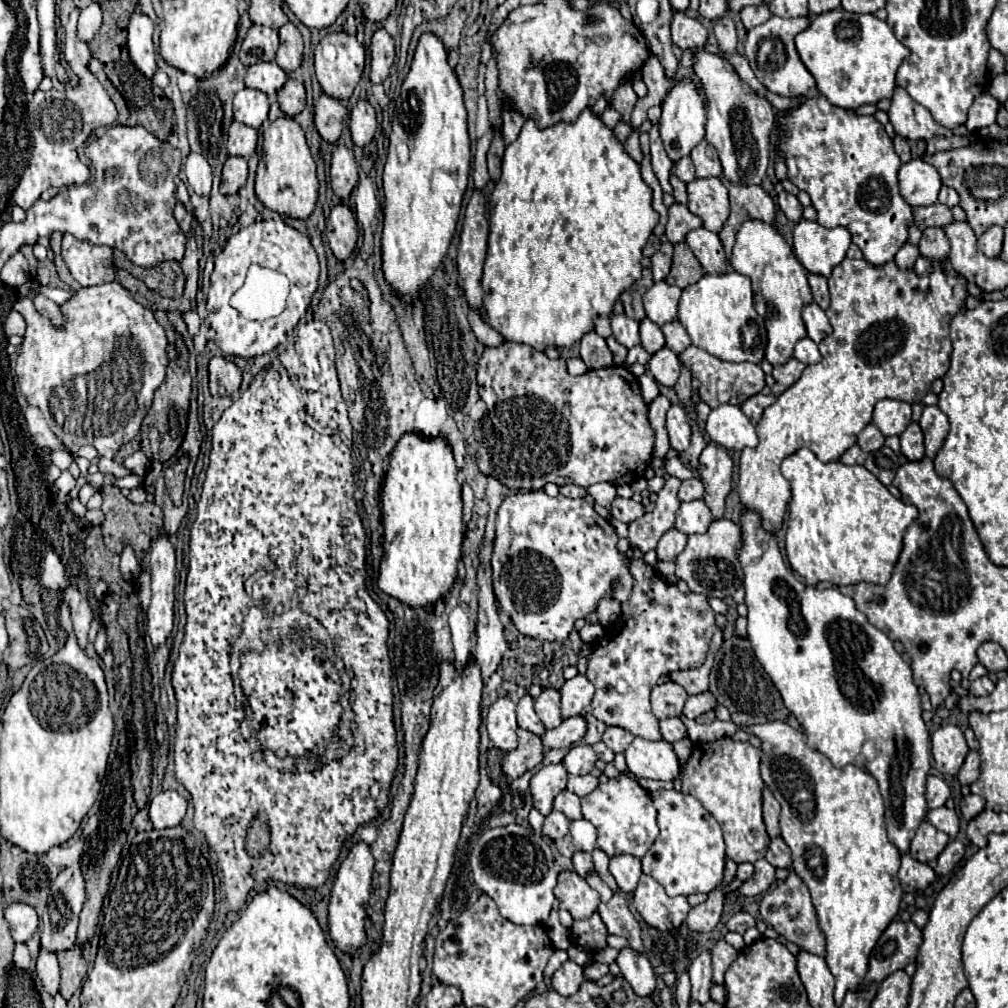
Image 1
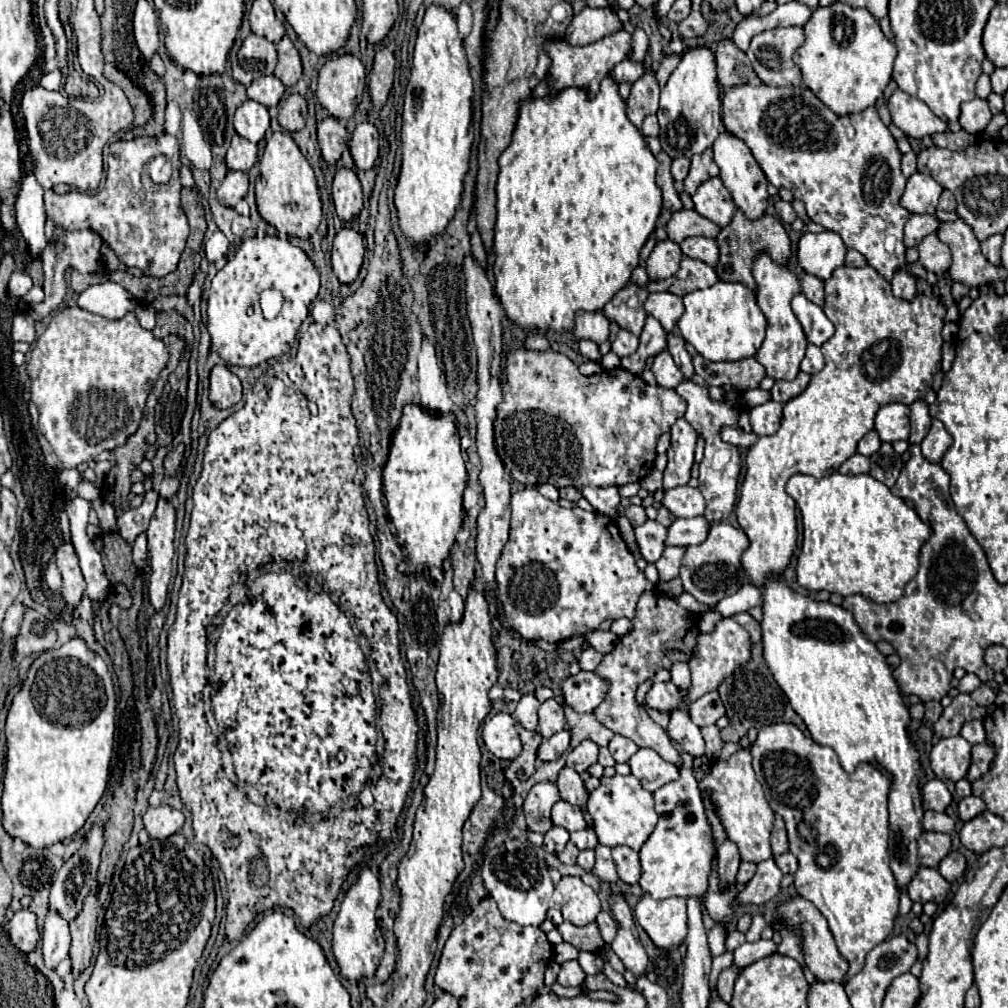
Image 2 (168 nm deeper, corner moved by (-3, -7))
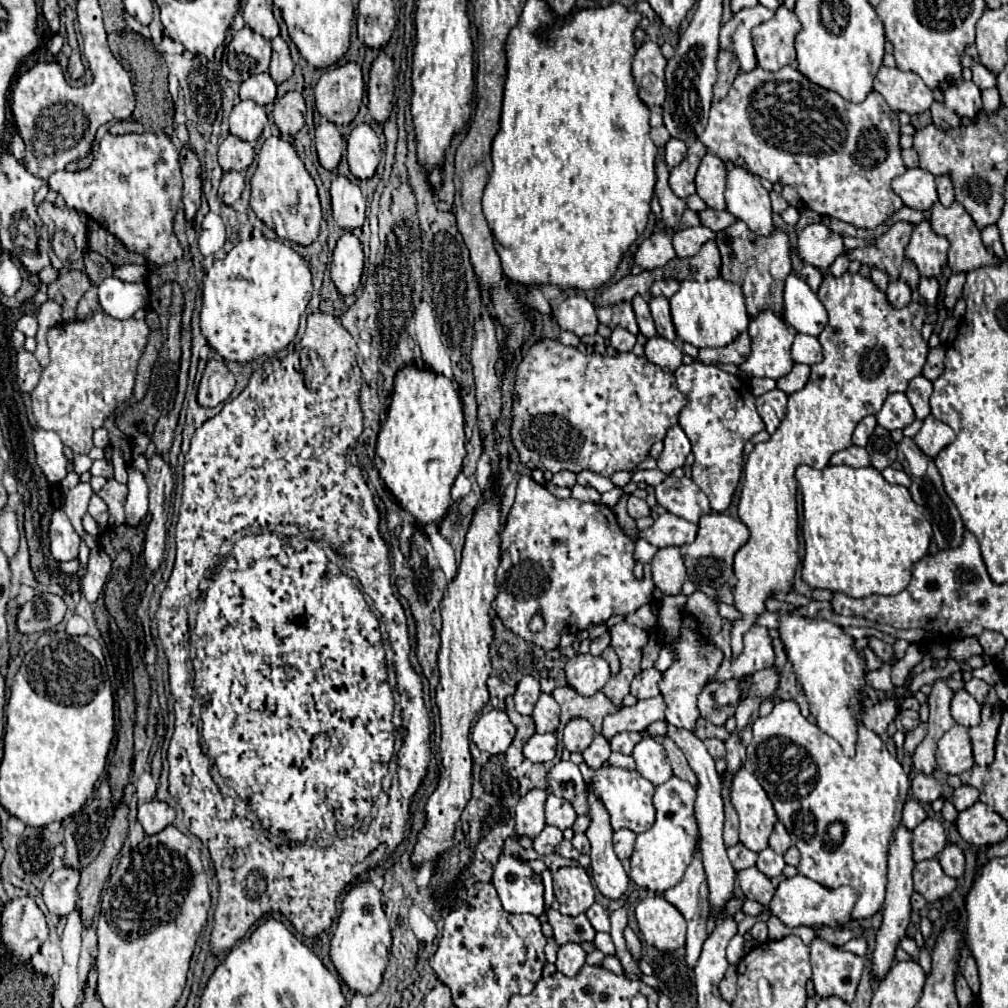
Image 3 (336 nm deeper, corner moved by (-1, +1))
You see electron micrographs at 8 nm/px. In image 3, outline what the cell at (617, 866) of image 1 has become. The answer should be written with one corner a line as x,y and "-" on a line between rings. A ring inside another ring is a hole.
619,829
615,835
613,835
613,847
615,847
615,853
617,857
623,861
623,859
629,859
633,855
633,847
635,847
635,833
631,833
629,829

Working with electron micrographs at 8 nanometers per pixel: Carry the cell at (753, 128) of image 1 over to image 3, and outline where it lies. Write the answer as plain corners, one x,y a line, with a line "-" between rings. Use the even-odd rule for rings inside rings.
727,161
725,199
727,211
745,221
751,231
761,235
769,235
773,231
769,191
761,185
759,177
749,169
743,169
743,165
731,165

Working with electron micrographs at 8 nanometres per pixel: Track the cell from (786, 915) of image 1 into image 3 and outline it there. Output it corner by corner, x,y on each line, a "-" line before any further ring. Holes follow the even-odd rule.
817,937
809,945
813,985
819,997
837,995
847,1003
853,1001
861,973
863,959
855,953
847,953
833,943

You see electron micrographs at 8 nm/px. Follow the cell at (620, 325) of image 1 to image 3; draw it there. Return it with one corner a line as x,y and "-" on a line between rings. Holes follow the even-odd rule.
615,327
613,329
613,335
609,337
609,343
611,343
611,347
615,347
617,351
631,351
633,349
633,345
635,345
635,335
631,335
627,329
623,329
623,327

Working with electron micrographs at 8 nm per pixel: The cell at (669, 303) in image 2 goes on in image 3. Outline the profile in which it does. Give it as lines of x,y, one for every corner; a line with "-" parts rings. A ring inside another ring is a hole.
663,279
663,281
655,281
649,289
651,297
667,297
671,299
675,293
679,291
679,283
673,279

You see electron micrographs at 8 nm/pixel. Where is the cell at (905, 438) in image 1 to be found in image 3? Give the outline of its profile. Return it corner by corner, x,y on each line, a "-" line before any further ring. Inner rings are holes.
915,377
911,383
909,383
909,389
907,389
907,397
911,401
911,407
915,411
915,417
919,421
923,421
927,415
929,415
929,395
933,393
933,385
931,381
927,381
925,377

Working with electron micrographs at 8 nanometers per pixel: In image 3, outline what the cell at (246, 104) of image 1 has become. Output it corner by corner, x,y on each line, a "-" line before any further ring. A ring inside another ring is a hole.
239,101
229,115
231,133
245,141
255,141
261,135
265,123
267,123
265,107
255,105
255,101

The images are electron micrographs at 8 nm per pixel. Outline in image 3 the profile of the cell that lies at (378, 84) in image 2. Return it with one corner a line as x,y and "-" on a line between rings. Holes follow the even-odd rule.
383,51
375,57
369,73
367,83
367,97
369,97
369,111
375,121
381,125
389,117
391,99
393,99
393,59

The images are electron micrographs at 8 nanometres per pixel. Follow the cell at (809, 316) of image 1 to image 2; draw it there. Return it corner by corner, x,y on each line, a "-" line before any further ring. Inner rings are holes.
797,293
791,299
791,309
799,319
809,343
823,345
833,335
833,323
827,319
823,309
811,303
803,293

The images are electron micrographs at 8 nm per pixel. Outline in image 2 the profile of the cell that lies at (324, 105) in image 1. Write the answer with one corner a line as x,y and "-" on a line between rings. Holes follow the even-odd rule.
333,117
323,119
317,123
317,139
319,139
319,147
321,147
321,155
325,163
337,165
349,141
345,125

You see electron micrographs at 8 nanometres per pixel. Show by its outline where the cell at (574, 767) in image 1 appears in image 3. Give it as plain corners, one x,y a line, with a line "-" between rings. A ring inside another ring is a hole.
571,719
565,727
565,735
563,735
563,743
565,749
571,753
583,753
583,749
587,749
587,745
591,745
595,737
595,731
591,727
589,721
585,719

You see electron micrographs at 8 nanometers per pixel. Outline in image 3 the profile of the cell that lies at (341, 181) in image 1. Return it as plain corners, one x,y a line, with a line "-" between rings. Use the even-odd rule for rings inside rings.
337,175
331,183
331,199
333,199
333,219
345,231
353,231
363,225
367,201
353,181
349,181
345,175

